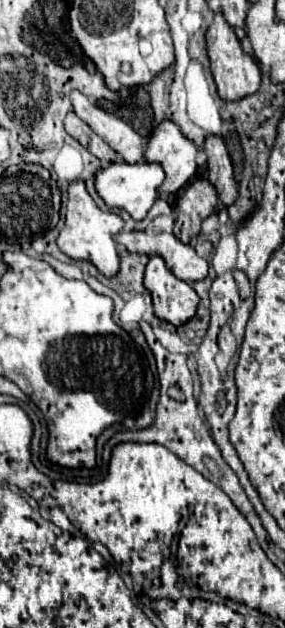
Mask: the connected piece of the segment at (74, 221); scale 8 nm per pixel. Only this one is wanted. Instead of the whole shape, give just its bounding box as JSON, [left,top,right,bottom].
[57,180,123,278]

